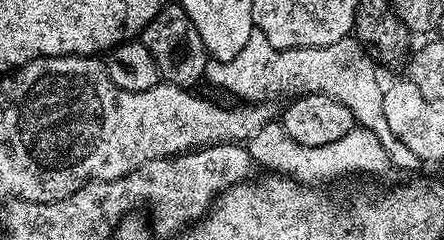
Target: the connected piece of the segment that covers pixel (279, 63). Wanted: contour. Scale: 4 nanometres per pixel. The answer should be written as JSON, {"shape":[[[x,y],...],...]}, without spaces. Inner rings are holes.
{"shape":[[[253,29],[251,37],[242,51],[229,61],[210,59],[204,69],[204,81],[211,83],[244,101],[264,101],[277,98],[279,94],[300,96],[302,94],[331,95],[347,105],[354,121],[365,130],[374,132],[383,150],[387,152],[389,163],[401,170],[413,172],[424,167],[421,157],[416,155],[407,144],[403,144],[388,127],[384,115],[385,89],[375,72],[376,63],[361,46],[356,37],[350,36],[335,44],[315,48],[277,49],[259,29]]]}

